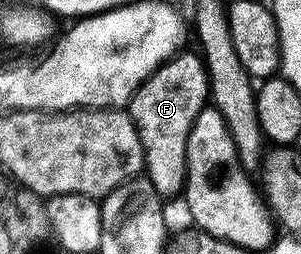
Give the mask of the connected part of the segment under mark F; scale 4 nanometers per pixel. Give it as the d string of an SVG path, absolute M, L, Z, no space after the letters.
M177 53L144 81L132 95L132 123L144 149L144 170L160 194L179 195L184 189L184 160L190 128L209 101L208 72L199 53Z

